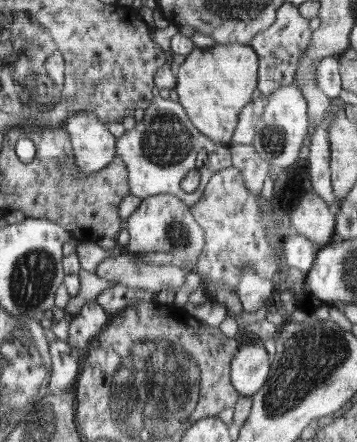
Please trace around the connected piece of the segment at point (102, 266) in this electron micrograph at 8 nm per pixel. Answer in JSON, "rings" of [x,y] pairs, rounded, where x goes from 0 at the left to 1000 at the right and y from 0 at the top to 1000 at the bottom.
{"rings":[[[345,568],[336,577],[297,581],[269,604],[280,631],[308,636],[314,645],[347,645],[364,654],[412,654],[443,663],[457,654],[510,652],[521,620],[496,595],[426,597],[381,584],[381,572]]]}

